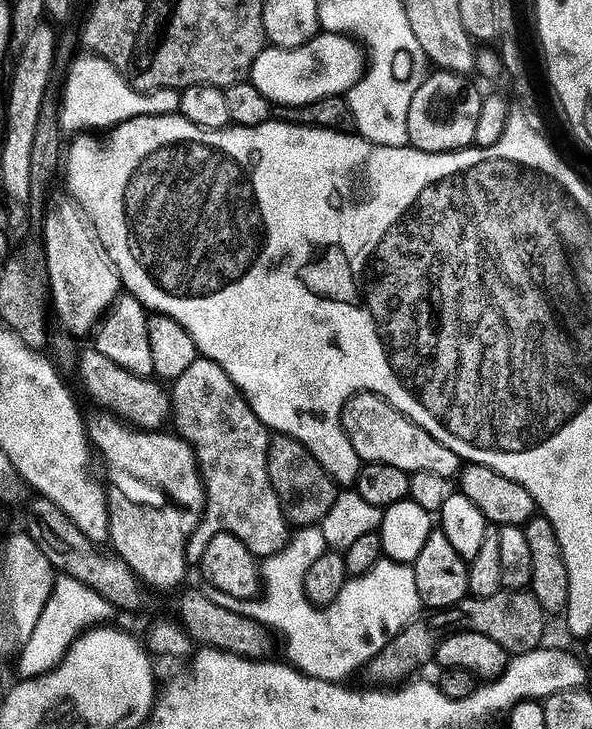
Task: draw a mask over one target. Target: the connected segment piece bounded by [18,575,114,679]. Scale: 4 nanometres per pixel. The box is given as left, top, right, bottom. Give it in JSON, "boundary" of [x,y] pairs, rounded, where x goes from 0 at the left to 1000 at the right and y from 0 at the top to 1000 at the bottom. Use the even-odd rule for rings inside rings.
{"boundary":[[[100,789],[93,807],[86,812],[84,826],[78,829],[49,881],[32,896],[30,907],[34,905],[35,922],[32,926],[39,931],[54,931],[88,922],[108,905],[132,874],[159,860],[184,855],[189,844],[193,844],[189,830],[179,826],[169,815],[152,809],[130,794]]]}

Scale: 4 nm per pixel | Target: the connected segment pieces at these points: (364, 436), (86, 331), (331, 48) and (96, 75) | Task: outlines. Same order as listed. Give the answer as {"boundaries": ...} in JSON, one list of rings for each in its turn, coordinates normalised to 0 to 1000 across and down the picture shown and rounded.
{"boundaries":[[[[608,538],[581,558],[581,588],[591,612],[615,636],[667,639],[691,650],[731,647],[755,658],[769,660],[780,646],[780,632],[767,617],[747,612],[713,584],[706,584],[691,571],[682,571],[666,557],[659,557],[630,538]]],[[[106,272],[81,291],[81,298],[74,302],[74,350],[78,353],[78,377],[81,380],[79,394],[84,396],[84,417],[95,421],[91,433],[101,438],[101,444],[110,457],[123,464],[135,461],[154,462],[159,451],[169,440],[182,432],[182,424],[203,410],[206,405],[206,391],[199,370],[186,359],[186,354],[177,348],[174,337],[149,300],[142,295],[133,280],[120,272]]],[[[547,44],[502,66],[470,66],[465,63],[448,66],[443,74],[436,74],[436,85],[429,85],[422,114],[436,118],[436,123],[443,123],[443,129],[449,129],[449,134],[461,145],[502,148],[503,145],[529,143],[552,132],[581,132],[595,125],[596,118],[606,112],[617,97],[617,73],[596,51],[576,49],[571,44]]],[[[130,75],[111,103],[100,150],[100,169],[110,182],[149,184],[169,178],[162,176],[188,178],[235,159],[289,159],[304,152],[304,126],[299,122],[267,121],[255,129],[230,126],[209,103],[169,77]]]]}

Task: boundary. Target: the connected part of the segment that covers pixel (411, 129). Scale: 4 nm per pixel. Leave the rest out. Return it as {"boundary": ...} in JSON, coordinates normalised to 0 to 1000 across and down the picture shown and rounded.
{"boundary":[[[736,96],[725,102],[706,118],[706,129],[699,129],[699,140],[693,140],[689,158],[689,196],[715,209],[779,209],[782,203],[802,199],[801,178],[807,178],[807,156],[814,156],[814,126],[797,117],[799,111],[770,99]]]}

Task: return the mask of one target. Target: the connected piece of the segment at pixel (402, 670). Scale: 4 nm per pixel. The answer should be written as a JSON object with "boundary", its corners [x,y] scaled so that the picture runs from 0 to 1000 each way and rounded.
{"boundary":[[[848,809],[828,820],[792,820],[774,826],[774,831],[755,838],[743,837],[725,845],[730,845],[725,850],[704,849],[691,861],[679,864],[679,870],[666,874],[652,886],[652,892],[639,897],[639,903],[623,908],[618,927],[635,937],[630,940],[674,941],[694,934],[708,923],[703,922],[708,916],[720,915],[723,909],[728,912],[736,904],[740,886],[753,871],[750,860],[757,856],[757,845],[777,855],[772,856],[775,866],[821,870],[821,875],[841,881],[841,886],[848,886],[848,892],[855,892],[860,901],[885,900],[921,882],[922,842],[916,831],[909,831],[909,820],[902,820],[895,809],[883,812]]]}

